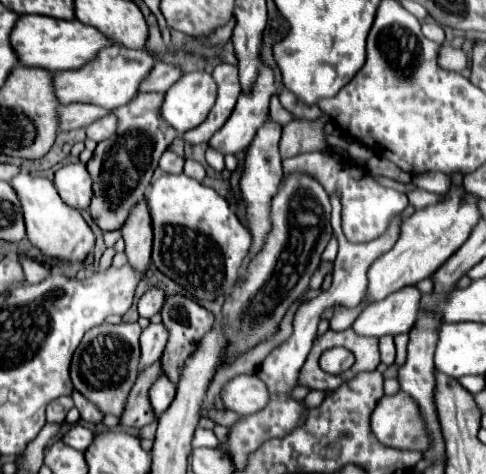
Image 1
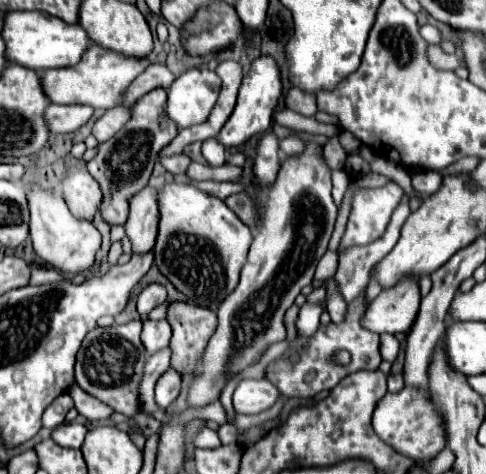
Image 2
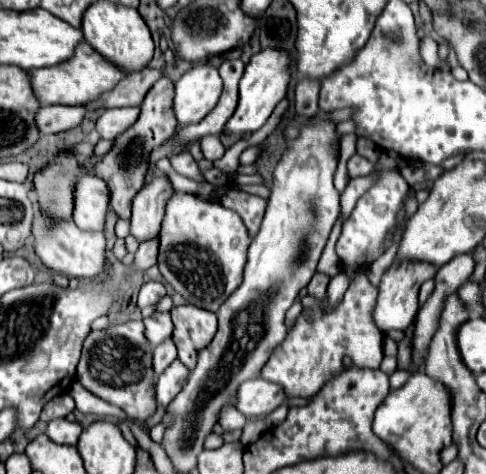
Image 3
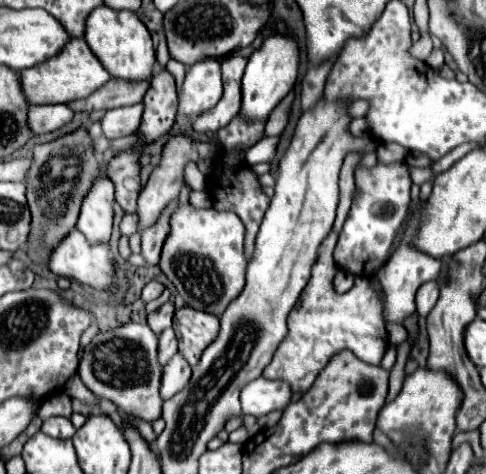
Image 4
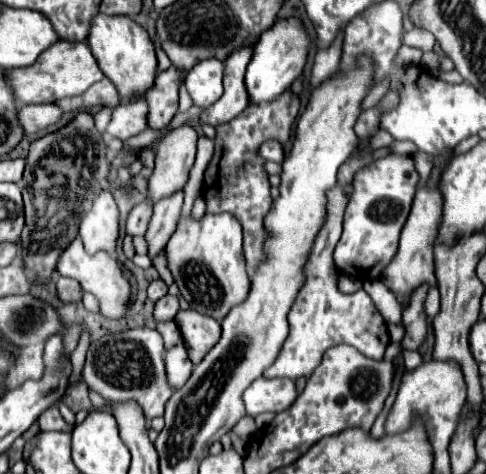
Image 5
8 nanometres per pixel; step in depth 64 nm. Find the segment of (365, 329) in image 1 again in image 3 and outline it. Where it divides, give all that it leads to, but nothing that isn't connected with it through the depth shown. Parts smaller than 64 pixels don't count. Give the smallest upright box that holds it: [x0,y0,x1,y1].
[374,264,436,332]

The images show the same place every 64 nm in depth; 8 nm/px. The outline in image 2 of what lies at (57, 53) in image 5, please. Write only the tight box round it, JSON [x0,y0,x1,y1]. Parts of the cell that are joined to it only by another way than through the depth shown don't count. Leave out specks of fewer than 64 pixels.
[40,44,148,110]

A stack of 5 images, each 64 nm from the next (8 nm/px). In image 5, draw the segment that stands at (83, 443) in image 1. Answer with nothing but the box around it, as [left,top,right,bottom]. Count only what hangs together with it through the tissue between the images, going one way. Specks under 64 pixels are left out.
[38,408,68,432]

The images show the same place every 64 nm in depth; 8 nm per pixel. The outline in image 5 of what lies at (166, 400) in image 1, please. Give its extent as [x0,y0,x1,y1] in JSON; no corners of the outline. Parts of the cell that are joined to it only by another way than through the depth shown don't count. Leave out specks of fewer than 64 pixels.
[166,342,192,388]

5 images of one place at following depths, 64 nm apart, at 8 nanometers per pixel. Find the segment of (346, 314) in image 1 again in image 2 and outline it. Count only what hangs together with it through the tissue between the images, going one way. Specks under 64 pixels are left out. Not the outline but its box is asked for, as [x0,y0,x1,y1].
[326,280,346,322]

